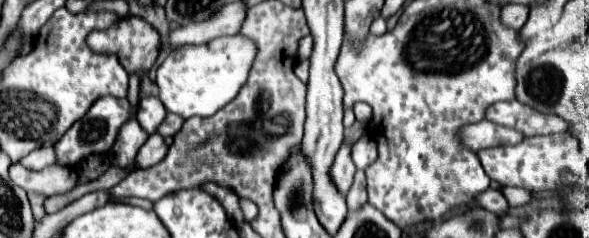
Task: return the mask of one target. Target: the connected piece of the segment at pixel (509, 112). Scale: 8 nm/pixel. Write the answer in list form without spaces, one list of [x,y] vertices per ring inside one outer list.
[[[504,101],[504,103],[494,103],[486,111],[486,119],[518,129],[524,135],[554,135],[554,133],[566,133],[568,123],[560,119],[558,115],[548,115],[540,113],[520,101]]]

